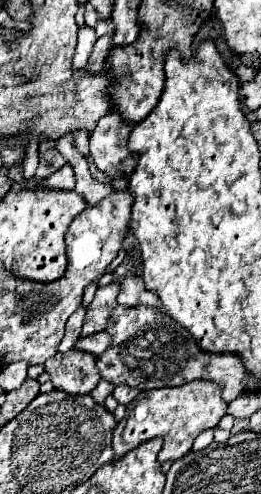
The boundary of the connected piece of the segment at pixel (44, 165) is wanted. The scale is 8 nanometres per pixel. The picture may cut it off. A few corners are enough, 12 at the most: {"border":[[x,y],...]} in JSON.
{"border":[[51,138],[39,144],[35,180],[45,180],[67,162]]}

